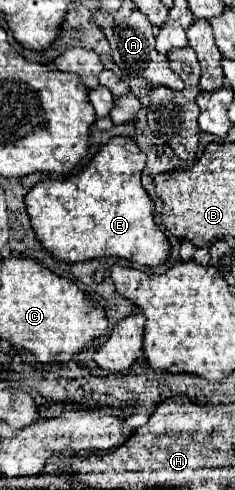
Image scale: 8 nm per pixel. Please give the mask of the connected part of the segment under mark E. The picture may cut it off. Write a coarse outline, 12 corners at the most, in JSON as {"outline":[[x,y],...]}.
{"outline":[[130,137],[26,195],[60,261],[156,267],[170,243]]}

